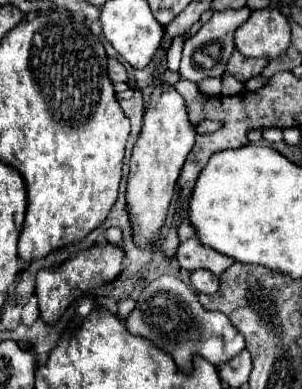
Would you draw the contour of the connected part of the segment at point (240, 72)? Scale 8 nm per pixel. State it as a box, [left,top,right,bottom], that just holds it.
[227,50,269,82]

